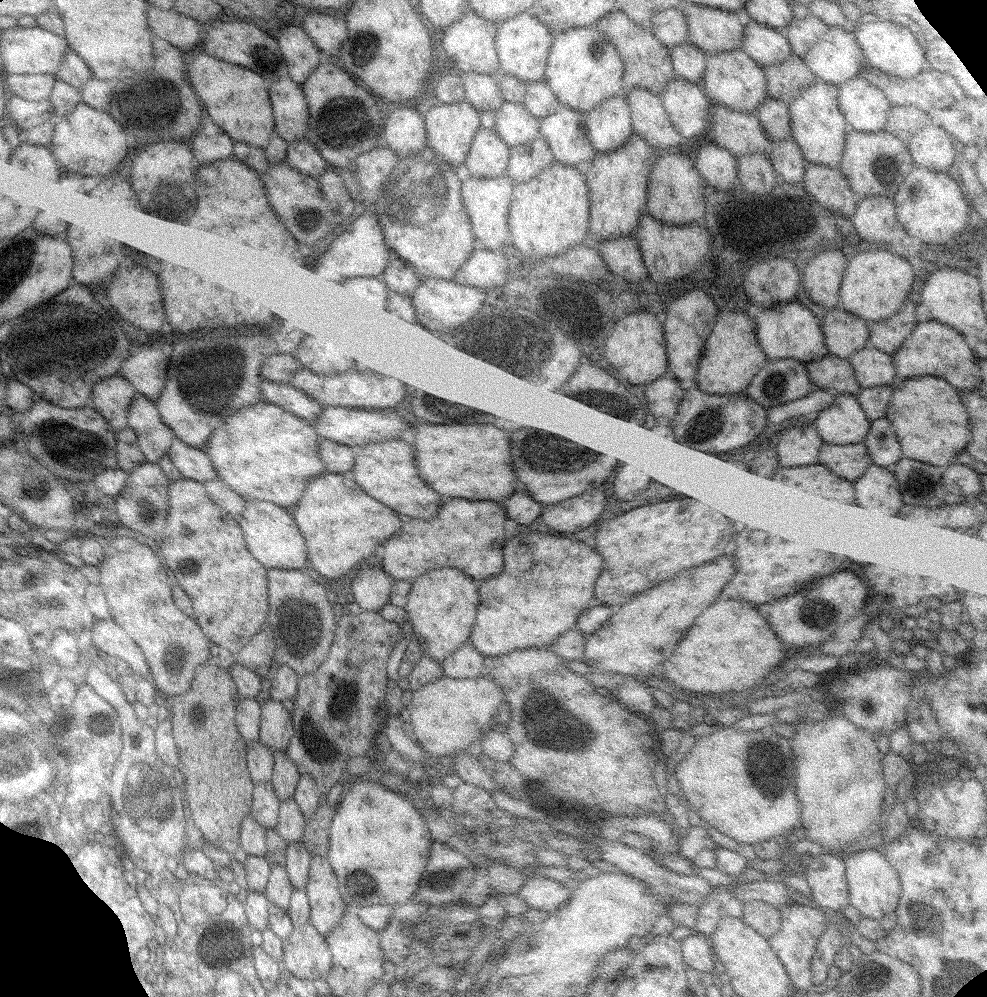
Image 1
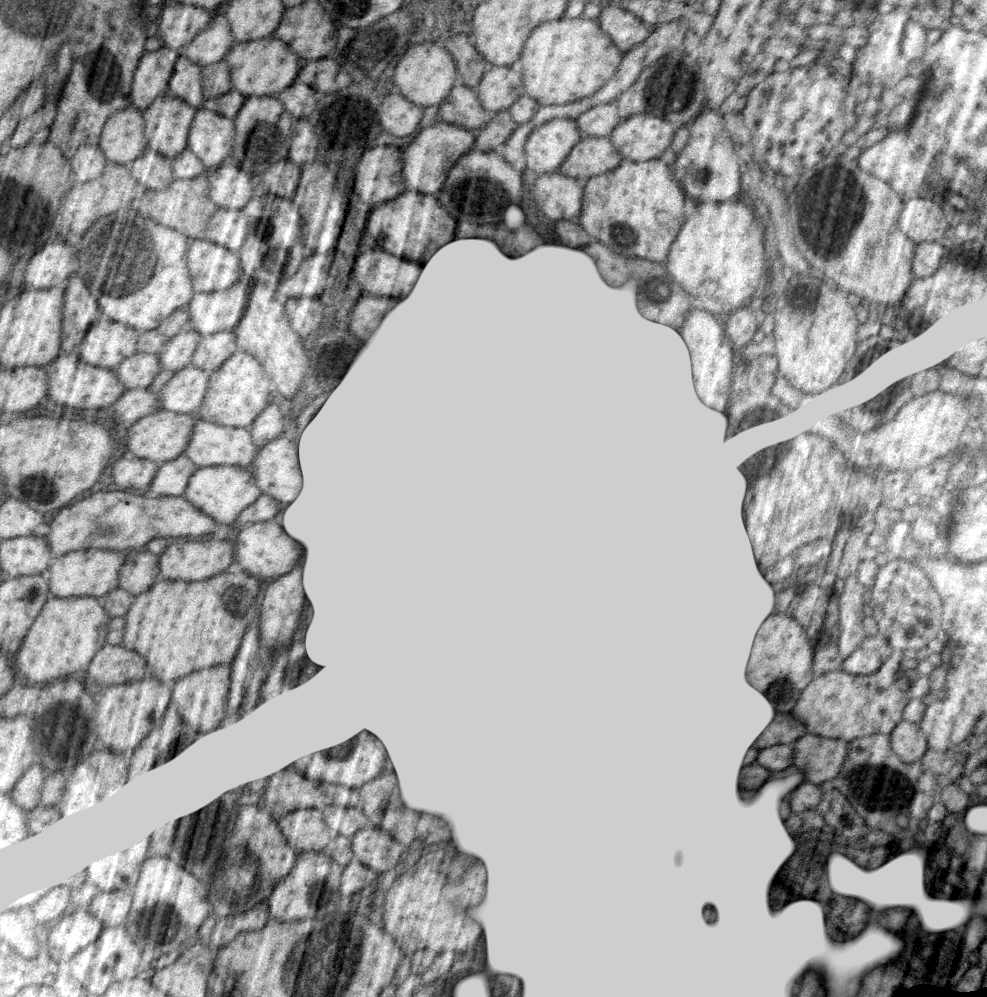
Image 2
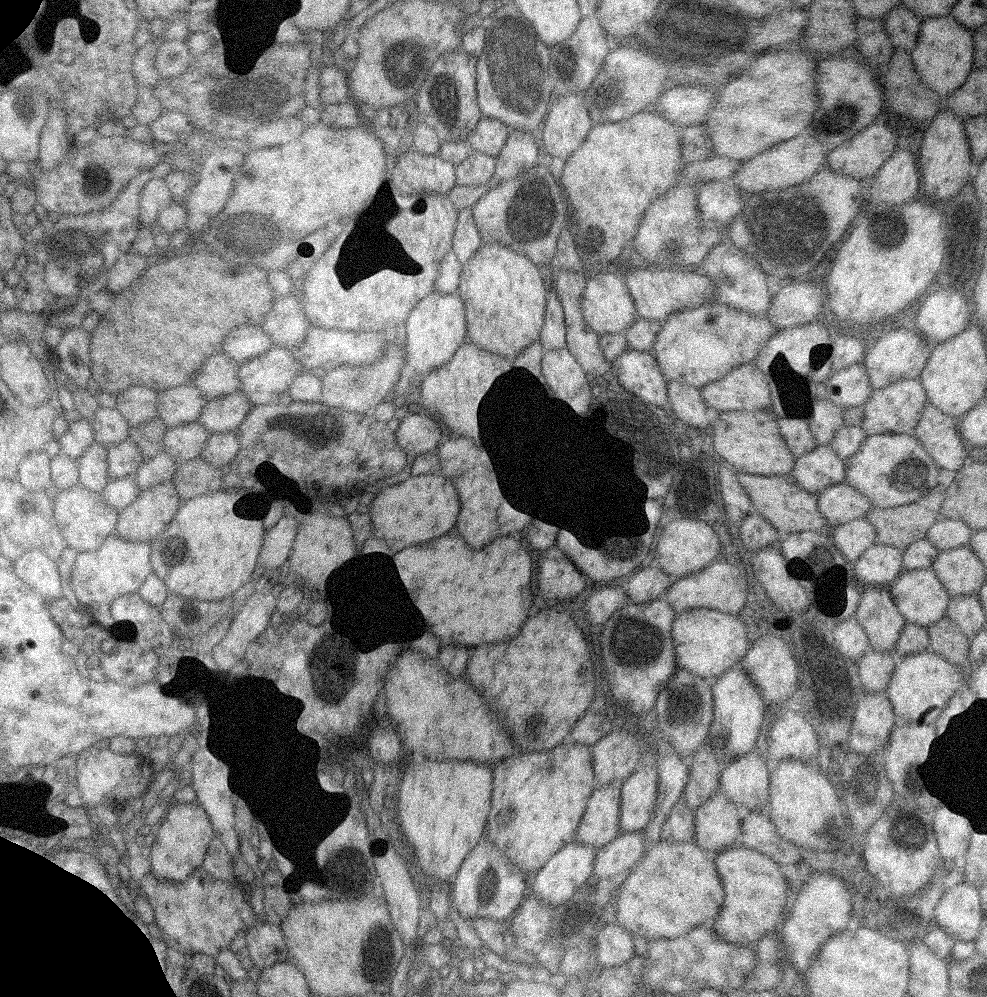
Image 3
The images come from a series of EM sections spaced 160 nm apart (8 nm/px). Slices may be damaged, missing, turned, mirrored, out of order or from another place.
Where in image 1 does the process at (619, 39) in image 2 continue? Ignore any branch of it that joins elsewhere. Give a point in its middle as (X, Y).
(960, 480)

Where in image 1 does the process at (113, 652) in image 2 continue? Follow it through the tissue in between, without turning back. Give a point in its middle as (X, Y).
(210, 143)

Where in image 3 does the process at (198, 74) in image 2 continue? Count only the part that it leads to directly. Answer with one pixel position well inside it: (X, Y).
(965, 610)

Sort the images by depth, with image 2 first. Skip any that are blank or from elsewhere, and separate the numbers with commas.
2, 3, 1

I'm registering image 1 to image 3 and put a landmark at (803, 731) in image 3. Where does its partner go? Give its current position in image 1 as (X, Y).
(827, 273)

